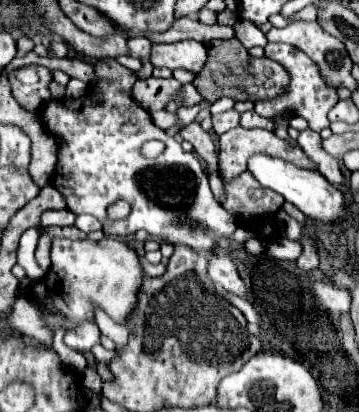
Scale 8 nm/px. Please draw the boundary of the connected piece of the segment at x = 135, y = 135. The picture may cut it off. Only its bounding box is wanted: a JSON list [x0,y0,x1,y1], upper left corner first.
[39,60,237,254]

